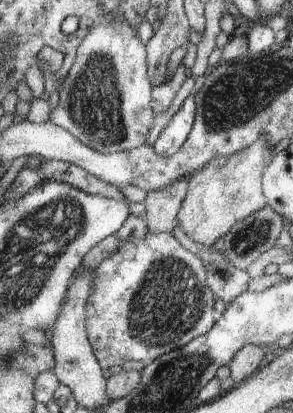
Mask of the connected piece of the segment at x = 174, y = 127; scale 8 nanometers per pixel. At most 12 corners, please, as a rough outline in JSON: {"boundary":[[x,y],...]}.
{"boundary":[[190,94],[152,146],[161,156],[181,150],[194,127]]}

